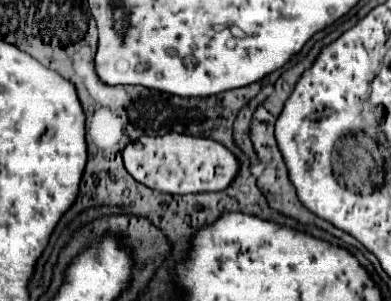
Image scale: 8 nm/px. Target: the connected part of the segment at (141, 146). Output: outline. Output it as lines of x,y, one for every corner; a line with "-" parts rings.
176,132
156,138
142,136
140,140
124,148
122,158
126,170
134,176
134,180
166,194
198,194
226,190
240,170
238,158
224,144
210,138
198,138

